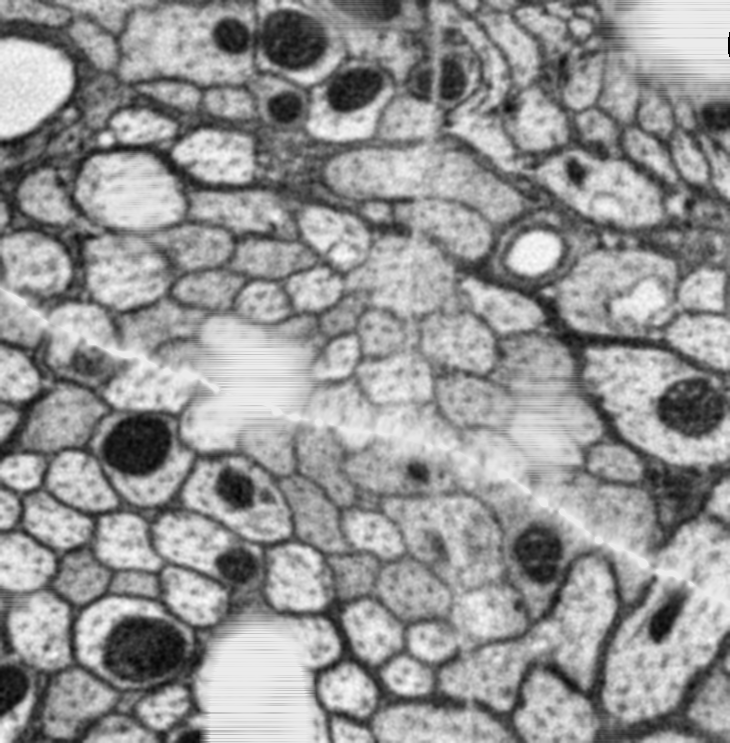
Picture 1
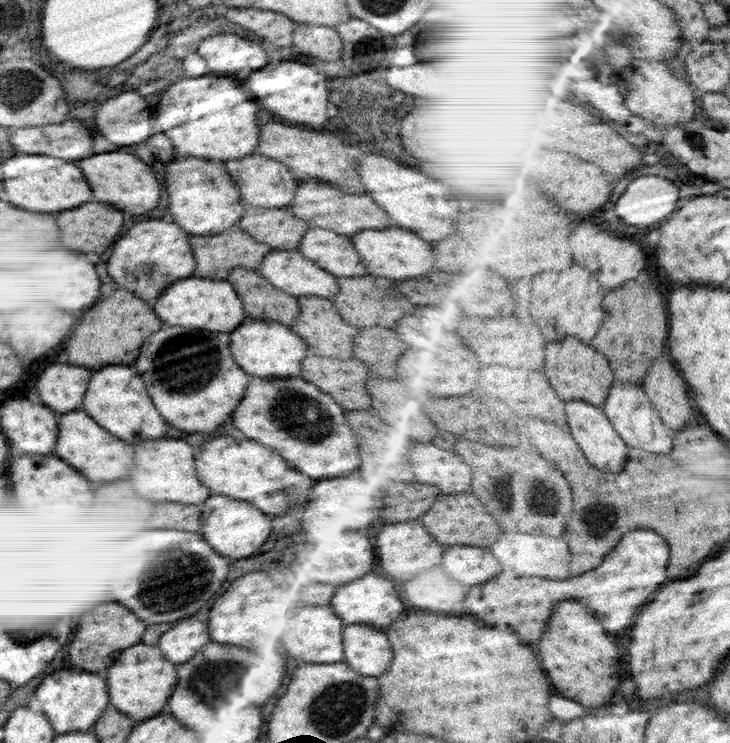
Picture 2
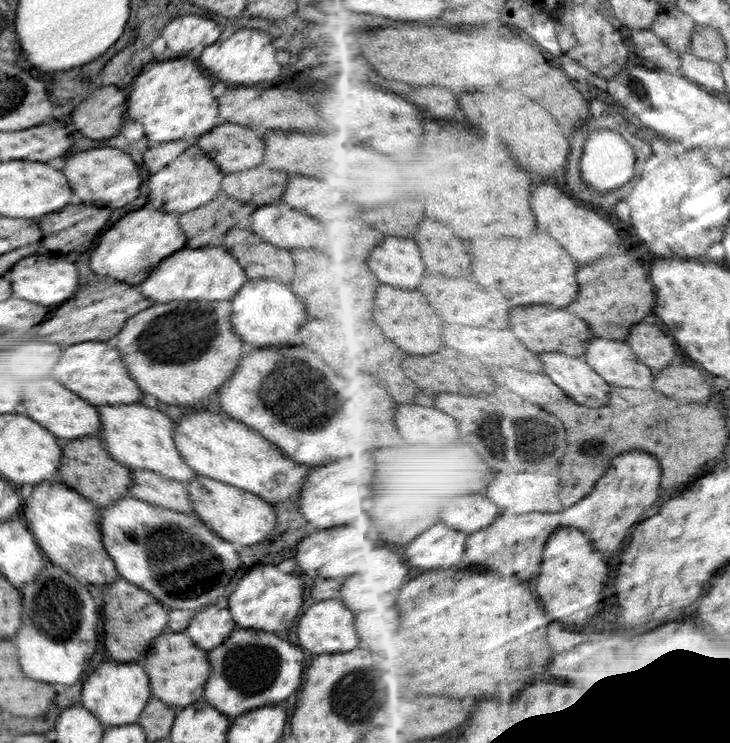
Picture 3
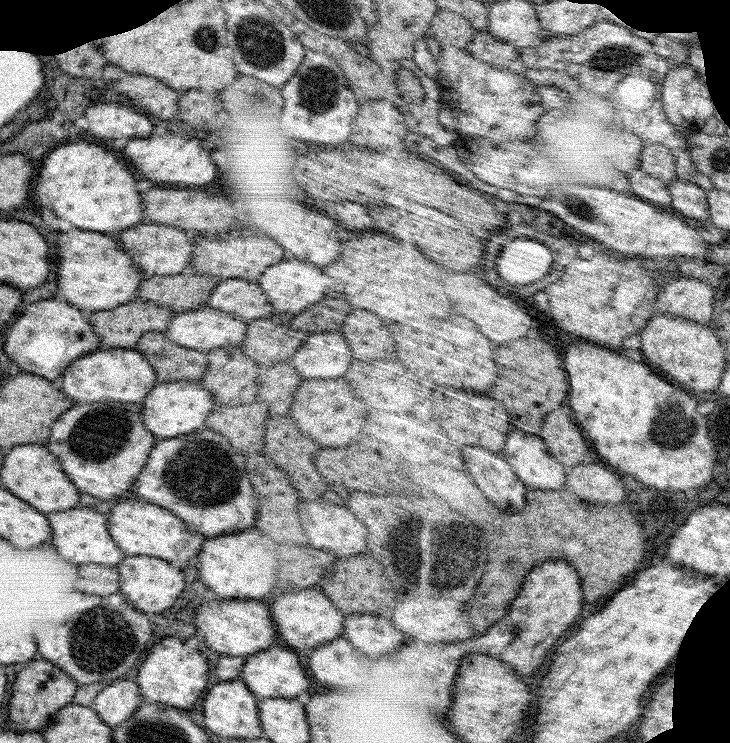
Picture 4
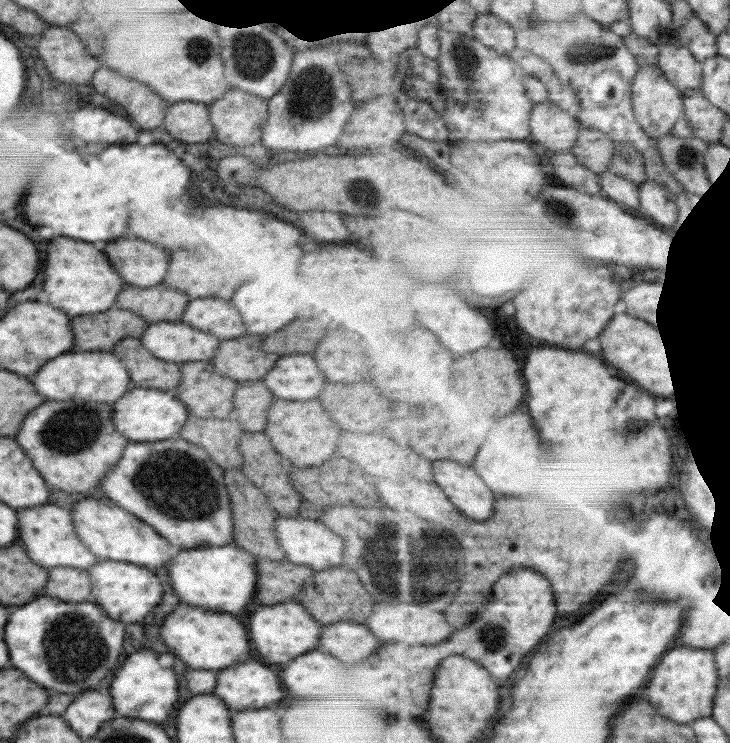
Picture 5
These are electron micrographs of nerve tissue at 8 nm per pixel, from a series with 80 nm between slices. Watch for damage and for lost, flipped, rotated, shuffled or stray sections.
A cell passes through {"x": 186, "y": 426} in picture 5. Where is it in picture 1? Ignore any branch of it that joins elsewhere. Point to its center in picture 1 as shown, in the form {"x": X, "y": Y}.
{"x": 273, "y": 448}

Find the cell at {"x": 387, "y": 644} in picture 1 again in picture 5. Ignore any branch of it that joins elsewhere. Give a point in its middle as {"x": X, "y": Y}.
{"x": 280, "y": 634}

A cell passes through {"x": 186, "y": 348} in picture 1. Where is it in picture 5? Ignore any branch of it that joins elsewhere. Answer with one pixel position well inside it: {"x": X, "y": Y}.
{"x": 144, "y": 372}

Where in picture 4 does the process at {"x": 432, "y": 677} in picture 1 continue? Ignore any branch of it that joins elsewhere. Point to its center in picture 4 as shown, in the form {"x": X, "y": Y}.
{"x": 339, "y": 663}

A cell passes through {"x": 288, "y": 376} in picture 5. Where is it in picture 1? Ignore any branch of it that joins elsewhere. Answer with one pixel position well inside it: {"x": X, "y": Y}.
{"x": 340, "y": 357}

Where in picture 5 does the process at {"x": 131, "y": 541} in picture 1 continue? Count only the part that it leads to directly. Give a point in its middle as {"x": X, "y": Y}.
{"x": 49, "y": 540}

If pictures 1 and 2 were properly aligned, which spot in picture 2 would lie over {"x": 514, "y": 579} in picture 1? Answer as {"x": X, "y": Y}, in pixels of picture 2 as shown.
{"x": 572, "y": 536}

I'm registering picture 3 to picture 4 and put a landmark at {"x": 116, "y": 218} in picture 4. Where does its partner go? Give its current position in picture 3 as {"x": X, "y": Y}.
{"x": 190, "y": 126}

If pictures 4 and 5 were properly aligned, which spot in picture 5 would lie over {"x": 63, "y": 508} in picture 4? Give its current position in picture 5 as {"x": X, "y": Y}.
{"x": 36, "y": 504}

